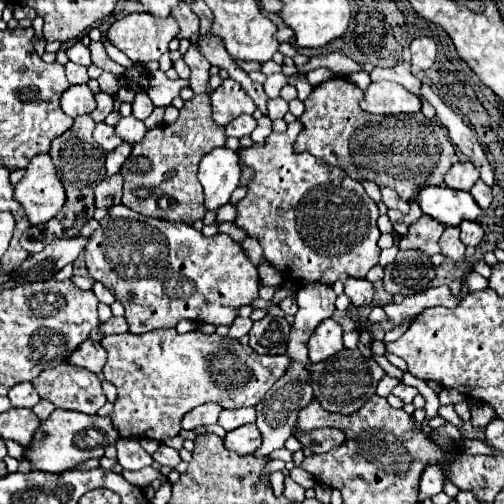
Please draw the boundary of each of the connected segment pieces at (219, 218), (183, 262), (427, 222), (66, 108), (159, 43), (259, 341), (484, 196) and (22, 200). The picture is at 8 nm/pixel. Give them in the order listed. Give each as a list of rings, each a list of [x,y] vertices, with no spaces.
[[[226,203],[224,207],[218,209],[218,215],[216,215],[216,223],[226,223],[226,221],[234,221],[236,217],[236,209],[232,203]]]
[[[114,205],[108,209],[108,215],[92,233],[84,255],[90,277],[110,289],[112,295],[124,305],[124,317],[128,321],[130,333],[148,333],[160,327],[176,327],[176,323],[182,319],[230,327],[230,323],[236,319],[236,309],[258,299],[258,271],[256,265],[252,265],[244,255],[240,243],[232,241],[228,235],[204,237],[192,225],[144,217],[124,205]]]
[[[422,215],[414,225],[410,225],[408,235],[398,243],[400,249],[418,249],[426,253],[428,257],[440,253],[438,239],[444,231],[444,225],[436,219],[430,219],[428,215]]]
[[[72,85],[62,95],[62,111],[68,117],[78,117],[92,113],[96,107],[96,95],[90,91],[88,85]]]
[[[132,13],[116,21],[106,39],[126,53],[134,63],[158,61],[166,51],[170,39],[178,35],[178,23],[174,17],[154,17],[150,13]]]
[[[266,315],[250,329],[250,347],[258,355],[282,355],[288,345],[290,323],[284,317]]]
[[[478,181],[472,189],[470,189],[474,201],[482,207],[482,209],[488,209],[488,205],[492,203],[492,189],[484,183],[484,181]]]
[[[36,155],[28,167],[26,167],[26,173],[24,177],[20,179],[20,183],[14,187],[14,197],[16,201],[24,207],[24,213],[28,217],[28,221],[32,225],[38,225],[38,223],[46,223],[48,219],[52,219],[64,205],[64,199],[66,199],[66,193],[64,193],[64,187],[56,175],[56,169],[52,165],[52,159],[50,155]]]

